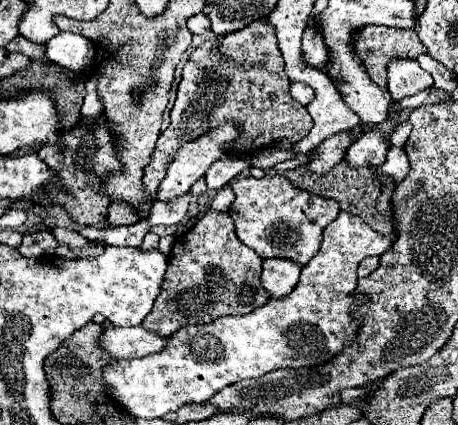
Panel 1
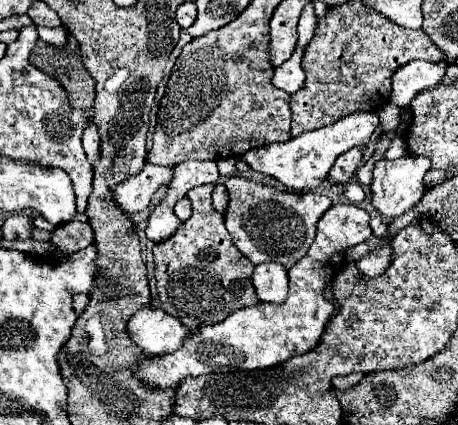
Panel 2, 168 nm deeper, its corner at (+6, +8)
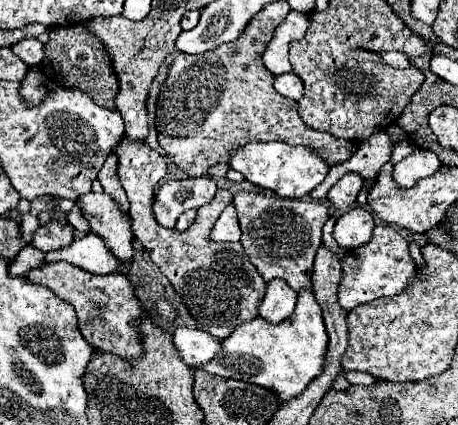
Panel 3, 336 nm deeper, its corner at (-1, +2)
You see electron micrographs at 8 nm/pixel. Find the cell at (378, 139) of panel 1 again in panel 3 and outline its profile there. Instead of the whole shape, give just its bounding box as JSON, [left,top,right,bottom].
[327,172,363,212]

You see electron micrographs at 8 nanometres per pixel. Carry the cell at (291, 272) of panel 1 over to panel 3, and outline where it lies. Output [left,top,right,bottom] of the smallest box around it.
[259,278,297,324]

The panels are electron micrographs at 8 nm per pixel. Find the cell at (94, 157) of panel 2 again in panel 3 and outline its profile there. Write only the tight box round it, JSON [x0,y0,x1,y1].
[97,150,129,210]

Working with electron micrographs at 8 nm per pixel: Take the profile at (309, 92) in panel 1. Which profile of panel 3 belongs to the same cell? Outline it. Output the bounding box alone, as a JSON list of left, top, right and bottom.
[275,72,303,100]

